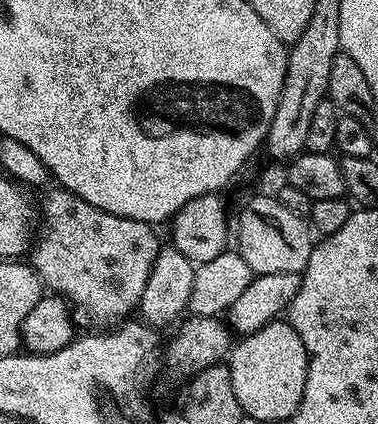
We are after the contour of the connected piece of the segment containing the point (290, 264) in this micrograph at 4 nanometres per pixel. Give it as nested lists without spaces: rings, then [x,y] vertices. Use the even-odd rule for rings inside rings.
[[[277,196],[256,197],[250,200],[249,207],[237,218],[236,253],[247,260],[254,275],[300,275],[315,245],[310,223],[306,219],[304,222],[291,207],[284,206]]]

